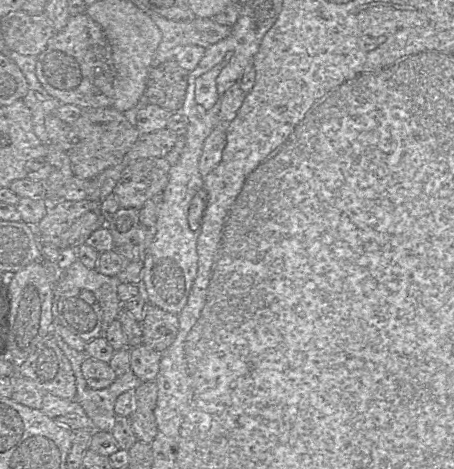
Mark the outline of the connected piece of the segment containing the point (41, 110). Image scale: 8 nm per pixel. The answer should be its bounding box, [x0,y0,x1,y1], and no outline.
[16,61,61,144]

